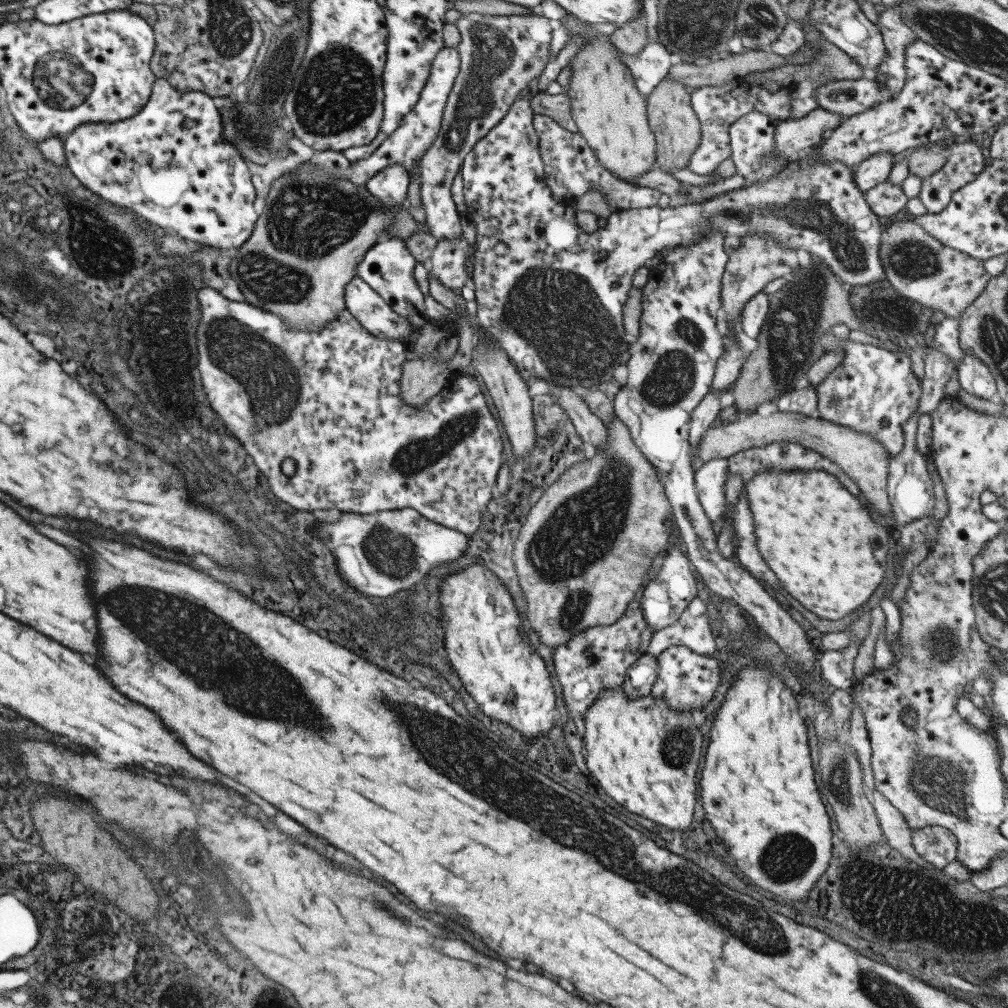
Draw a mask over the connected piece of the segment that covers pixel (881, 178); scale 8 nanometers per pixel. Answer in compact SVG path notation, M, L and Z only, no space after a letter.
M875 154L871 158L867 158L863 164L859 164L853 172L851 172L851 182L857 188L857 192L861 196L865 196L867 190L875 188L877 184L885 182L889 178L889 172L893 168L897 158L889 156L889 154Z

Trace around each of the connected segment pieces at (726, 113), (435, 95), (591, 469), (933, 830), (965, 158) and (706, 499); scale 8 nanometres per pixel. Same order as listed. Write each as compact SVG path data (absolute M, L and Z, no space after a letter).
M733 80L725 86L715 88L699 88L691 94L689 102L699 126L701 126L701 142L695 154L689 160L689 170L697 176L713 176L715 170L723 160L731 156L731 142L729 142L729 128L741 116L749 112L763 112L767 116L775 116L781 122L789 122L789 90L779 90L769 94L761 86L751 86L745 80Z
M443 46L441 52L435 56L433 64L431 64L431 72L429 72L429 80L427 80L427 86L421 90L419 94L419 100L415 104L415 108L411 112L407 112L407 116L403 116L401 124L397 126L395 132L391 132L391 136L387 136L387 140L383 140L379 144L379 148L363 158L363 160L353 160L349 162L349 168L351 168L351 176L349 176L349 184L353 184L355 188L359 186L365 186L367 180L371 180L377 172L383 172L385 168L391 168L391 166L401 166L405 168L403 172L407 174L407 182L413 184L415 182L415 176L419 174L419 170L415 170L415 162L419 162L421 166L421 160L425 156L425 152L431 148L433 140L437 138L439 134L439 128L441 128L441 118L443 118L443 110L445 110L445 104L447 104L447 98L449 98L449 92L455 84L455 78L459 74L459 52L457 48L449 48L449 46Z
M613 416L605 426L609 434L605 450L597 450L591 460L573 464L543 492L529 510L513 548L517 586L527 604L525 620L531 624L541 644L553 650L565 646L575 634L583 634L587 628L607 628L615 624L623 616L627 604L639 596L645 586L645 572L659 554L665 554L667 538L673 528L677 528L657 470L633 444L625 424Z
M925 826L913 830L913 848L925 866L943 868L957 856L957 838L943 826Z
M969 140L949 142L947 160L941 170L923 178L917 198L921 198L927 214L939 214L951 202L951 196L961 186L975 180L975 176L985 168L985 158L981 150Z
M709 460L693 474L697 500L713 524L725 514L725 482L729 478L727 460Z

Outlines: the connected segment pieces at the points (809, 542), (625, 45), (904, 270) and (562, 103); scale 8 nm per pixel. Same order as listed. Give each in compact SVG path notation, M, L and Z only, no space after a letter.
M763 472L759 476L755 476L747 486L747 498L749 498L749 508L751 508L751 514L753 514L753 526L755 526L755 540L757 540L757 548L759 548L759 554L763 556L765 564L775 572L779 584L791 594L791 598L795 598L795 602L799 602L799 606L807 608L809 612L817 614L817 618L821 620L829 620L829 622L839 622L843 620L847 614L853 614L855 610L859 610L859 606L869 606L871 602L867 600L873 590L879 588L883 576L885 576L885 570L889 566L889 550L893 546L891 542L891 536L887 532L887 526L879 526L873 518L871 518L871 512L869 508L855 496L851 494L833 474L829 472Z
M643 6L639 8L637 16L631 18L629 22L625 22L623 26L619 26L611 36L607 36L609 42L613 44L615 50L619 50L621 54L633 56L637 52L641 52L641 48L645 44L649 44L647 40L647 16Z
M901 222L901 224L891 224L881 238L879 244L879 260L881 266L885 270L885 276L889 280L889 284L905 298L915 300L917 304L927 306L931 312L941 312L945 316L945 320L959 320L965 312L967 306L971 306L971 302L987 288L989 280L993 278L985 268L983 262L969 258L967 254L949 248L941 242L937 242L933 236L929 236L921 226L917 226L915 222Z
M537 92L531 98L531 112L549 116L557 126L561 126L567 132L579 132L575 126L575 120L571 116L571 100L569 94L561 92L557 96L549 96L547 92Z

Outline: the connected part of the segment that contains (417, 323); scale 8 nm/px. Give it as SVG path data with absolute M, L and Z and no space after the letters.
M377 240L359 260L357 268L355 268L355 278L363 278L363 282L367 282L367 286L371 286L381 298L383 302L387 302L391 306L391 310L399 316L403 316L409 324L411 324L411 332L413 332L413 340L415 336L421 334L421 328L425 324L431 324L433 320L425 316L425 306L423 306L423 294L415 284L413 278L413 268L417 266L417 262L413 260L413 256L405 250L405 242L403 240Z

